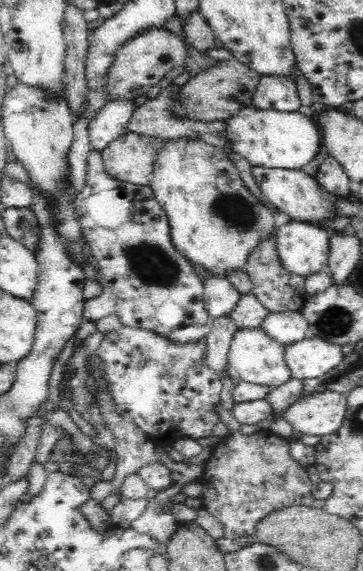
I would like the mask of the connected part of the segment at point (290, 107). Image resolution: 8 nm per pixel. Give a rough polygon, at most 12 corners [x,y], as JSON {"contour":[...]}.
{"contour":[[262,74],[251,105],[298,111],[300,95],[290,76]]}

